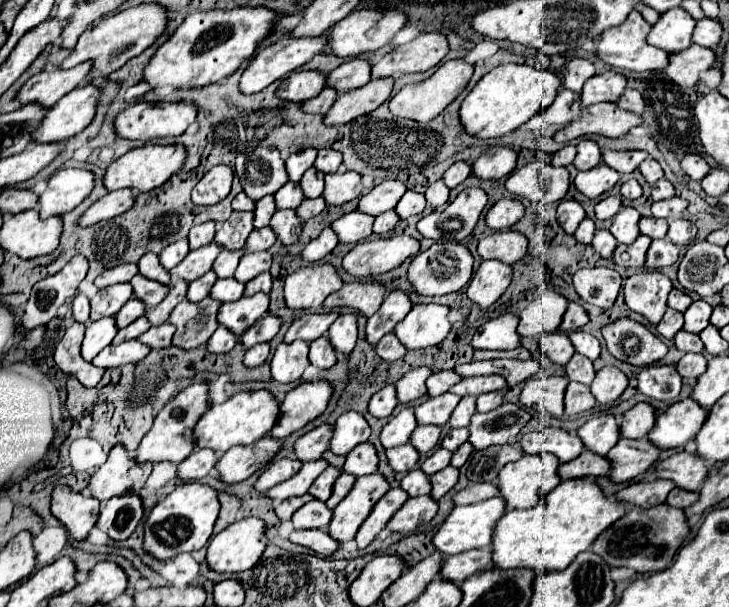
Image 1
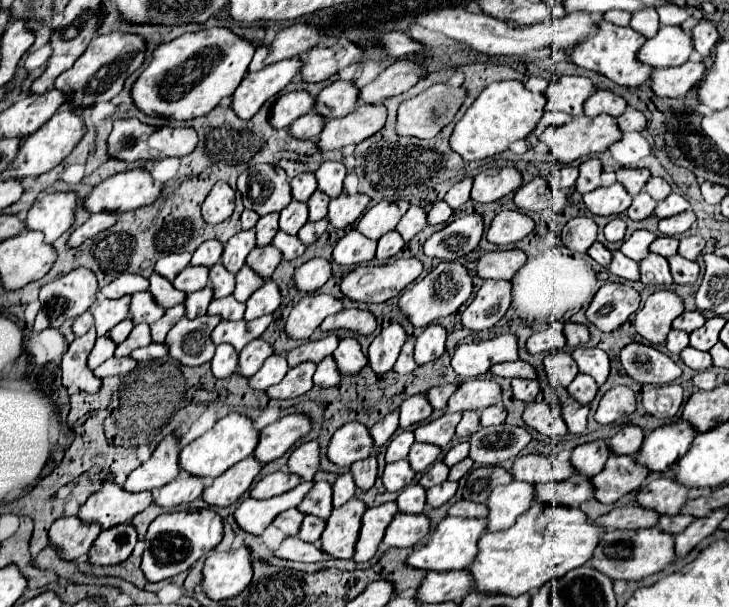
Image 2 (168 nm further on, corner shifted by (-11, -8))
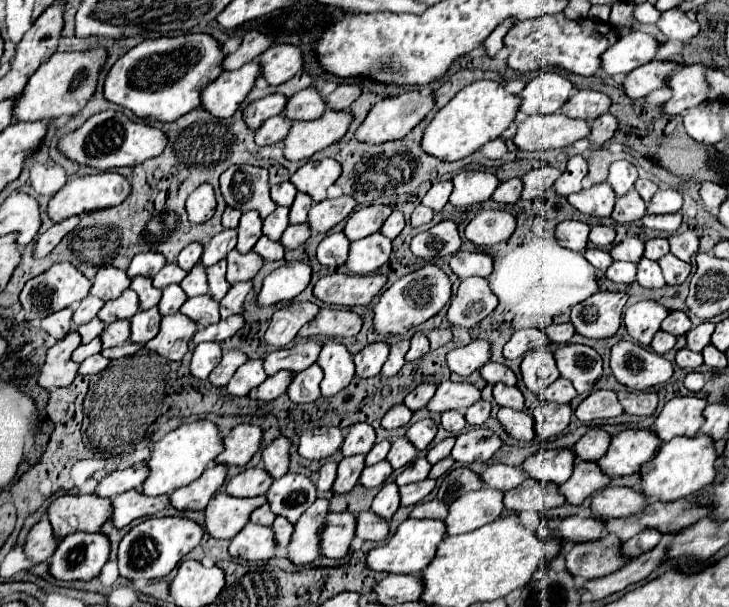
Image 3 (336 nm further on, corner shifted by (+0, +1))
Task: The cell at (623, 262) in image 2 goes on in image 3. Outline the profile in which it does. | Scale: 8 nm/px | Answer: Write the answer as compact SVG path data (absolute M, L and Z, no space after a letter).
M614 261L612 267L608 267L606 277L610 281L614 281L614 283L630 285L630 283L636 281L636 265L628 265L628 263L622 263L622 261Z

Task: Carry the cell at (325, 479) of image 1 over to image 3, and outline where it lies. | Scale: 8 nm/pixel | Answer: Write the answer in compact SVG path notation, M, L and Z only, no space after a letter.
M286 473L270 485L264 497L274 515L296 523L300 513L304 513L304 509L316 501L316 485L306 475Z

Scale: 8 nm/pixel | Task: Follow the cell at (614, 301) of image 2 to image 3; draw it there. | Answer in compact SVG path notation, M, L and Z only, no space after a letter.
M596 293L572 309L572 325L588 339L608 339L622 325L626 293Z

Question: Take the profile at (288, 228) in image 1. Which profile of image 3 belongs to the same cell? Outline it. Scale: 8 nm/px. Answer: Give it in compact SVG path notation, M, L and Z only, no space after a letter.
M260 237L252 251L258 253L264 261L278 261L284 257L284 247L278 241L268 241L268 237Z

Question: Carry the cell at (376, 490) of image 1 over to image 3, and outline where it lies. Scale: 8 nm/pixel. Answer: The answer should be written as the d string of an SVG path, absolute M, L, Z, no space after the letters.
M316 499L294 523L288 545L288 559L294 565L308 565L320 557L320 521L328 515L328 501Z

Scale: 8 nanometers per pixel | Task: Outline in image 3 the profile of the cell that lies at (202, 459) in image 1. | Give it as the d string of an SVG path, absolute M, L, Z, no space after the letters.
M136 489L116 495L112 497L112 523L116 529L126 527L128 523L132 523L134 519L142 519L142 517L150 517L156 515L158 511L162 511L168 505L168 497L140 497L140 493L136 493Z

